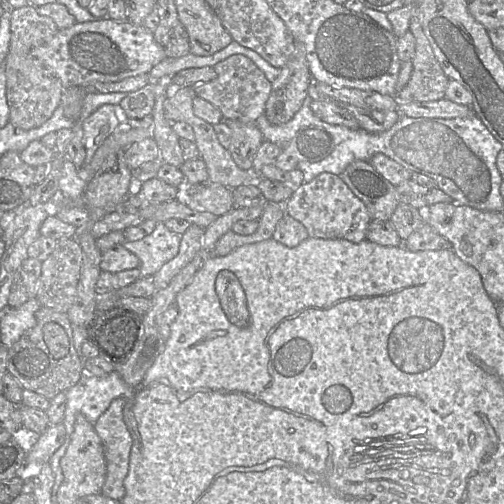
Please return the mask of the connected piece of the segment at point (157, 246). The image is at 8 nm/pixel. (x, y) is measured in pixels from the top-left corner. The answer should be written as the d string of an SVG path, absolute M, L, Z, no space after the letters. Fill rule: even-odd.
M157 223L154 231L138 241L123 243L140 260L140 278L155 275L166 263L175 258L182 235L170 231L164 223Z

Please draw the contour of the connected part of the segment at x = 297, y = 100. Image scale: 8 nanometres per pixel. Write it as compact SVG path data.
M296 42L293 54L272 82L264 112L267 120L274 125L290 121L302 107L313 83L305 46Z

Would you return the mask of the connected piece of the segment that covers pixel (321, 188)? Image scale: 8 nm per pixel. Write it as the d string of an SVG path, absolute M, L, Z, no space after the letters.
M322 173L297 187L284 204L285 214L303 224L310 238L345 239L359 243L366 239L371 217L365 204L336 174Z

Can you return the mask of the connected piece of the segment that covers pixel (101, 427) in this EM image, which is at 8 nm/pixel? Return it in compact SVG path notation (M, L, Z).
M115 398L94 423L106 460L106 478L101 493L120 501L125 495L123 481L128 473L132 436L125 424L125 398Z

